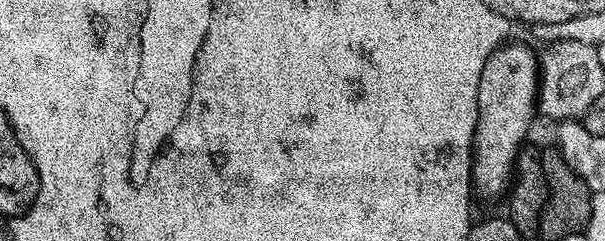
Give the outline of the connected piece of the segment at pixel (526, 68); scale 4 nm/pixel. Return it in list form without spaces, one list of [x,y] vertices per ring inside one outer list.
[[[506,43],[494,51],[479,75],[479,107],[473,140],[473,184],[478,194],[497,197],[510,188],[517,168],[517,156],[526,144],[525,136],[538,112],[539,57],[525,45]]]

